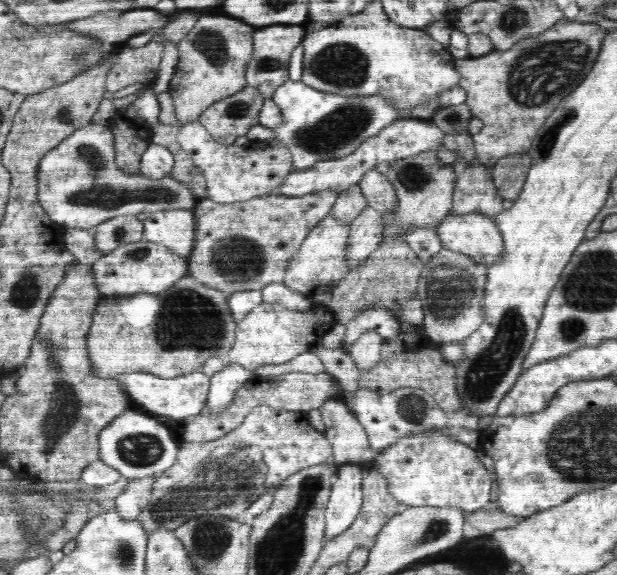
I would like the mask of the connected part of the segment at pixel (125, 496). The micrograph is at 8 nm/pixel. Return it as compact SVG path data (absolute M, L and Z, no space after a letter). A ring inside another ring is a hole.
M156 477L132 479L114 499L116 511L124 520L134 520L148 507Z

